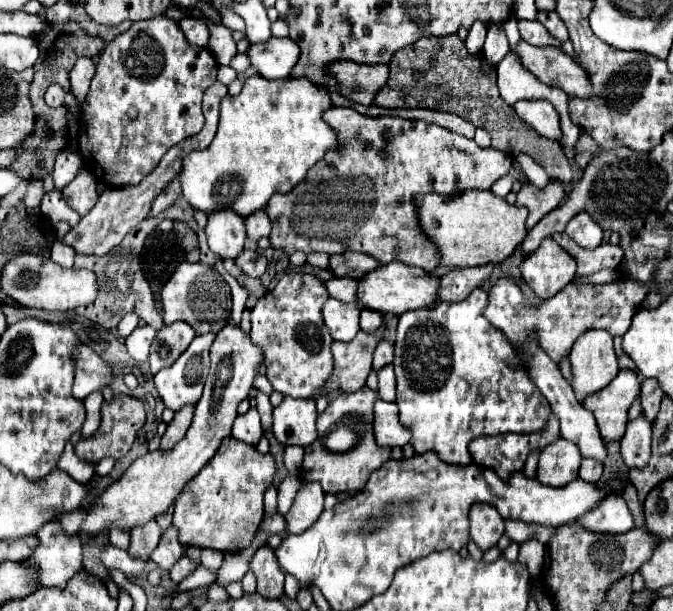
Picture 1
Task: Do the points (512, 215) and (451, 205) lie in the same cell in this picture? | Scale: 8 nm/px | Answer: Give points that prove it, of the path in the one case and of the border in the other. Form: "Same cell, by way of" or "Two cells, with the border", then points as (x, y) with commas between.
Same cell, by way of (482, 214)

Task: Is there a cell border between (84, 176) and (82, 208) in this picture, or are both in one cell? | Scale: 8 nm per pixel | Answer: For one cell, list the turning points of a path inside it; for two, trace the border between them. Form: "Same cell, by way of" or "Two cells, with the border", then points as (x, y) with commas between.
Same cell, by way of (83, 192)

